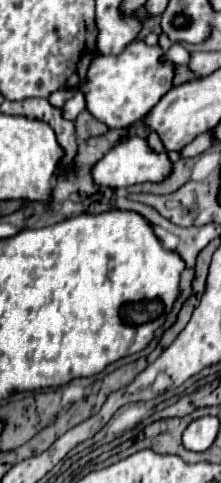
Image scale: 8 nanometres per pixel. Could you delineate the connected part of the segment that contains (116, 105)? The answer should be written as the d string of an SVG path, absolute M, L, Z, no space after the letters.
M130 43L120 55L100 55L88 69L88 85L82 85L86 109L110 129L120 129L142 119L174 85L174 63L164 59L160 45Z

